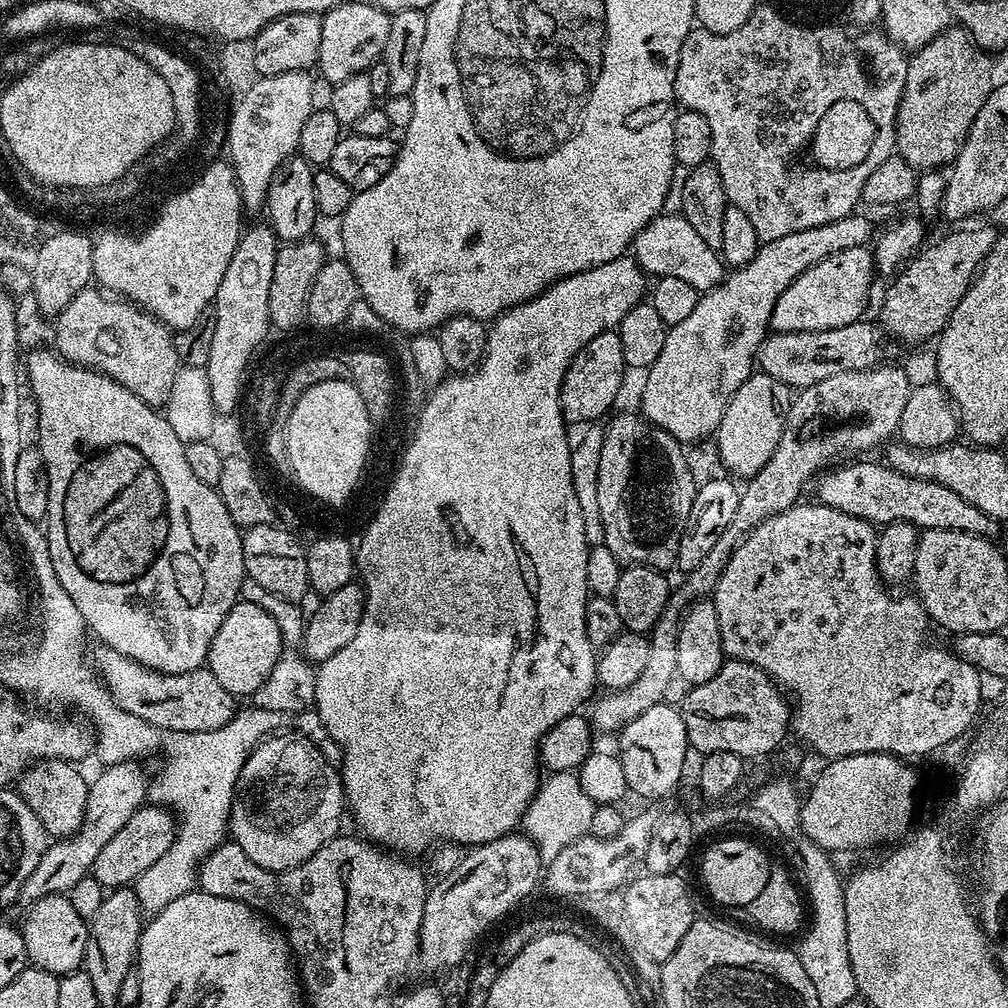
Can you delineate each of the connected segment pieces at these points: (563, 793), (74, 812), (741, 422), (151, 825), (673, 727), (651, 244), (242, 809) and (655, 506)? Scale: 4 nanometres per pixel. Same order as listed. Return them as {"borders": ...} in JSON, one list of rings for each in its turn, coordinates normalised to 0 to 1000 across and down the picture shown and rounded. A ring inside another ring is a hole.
{"borders":[[[[565,766],[547,767],[532,783],[532,791],[524,797],[518,814],[519,824],[532,837],[537,854],[550,852],[565,835],[575,832],[586,822],[587,809],[592,799],[575,779],[574,769]],[[545,773],[545,774],[544,774]]],[[[37,754],[32,761],[20,769],[18,785],[20,791],[38,808],[38,815],[48,824],[49,830],[63,831],[72,829],[81,819],[85,808],[85,792],[88,775],[78,766],[70,754]]],[[[747,371],[740,379],[736,379],[736,383],[732,383],[732,387],[728,387],[716,411],[716,419],[708,430],[710,448],[722,467],[719,469],[730,474],[745,474],[752,470],[752,466],[756,466],[756,462],[760,462],[760,458],[764,458],[772,443],[772,435],[776,435],[780,412],[779,398],[774,398],[770,389],[778,388],[776,379],[757,371]]],[[[141,800],[131,809],[129,815],[101,839],[101,844],[97,846],[97,851],[93,855],[90,868],[98,875],[104,883],[112,883],[130,878],[138,869],[145,867],[165,843],[175,830],[176,814],[172,807],[162,800]]],[[[663,696],[645,700],[645,704],[633,708],[613,728],[615,734],[614,766],[623,777],[623,786],[632,786],[643,794],[663,790],[671,782],[679,766],[679,753],[685,747],[679,712],[674,701],[666,702]]],[[[674,212],[650,214],[631,233],[625,250],[635,261],[635,267],[644,275],[673,276],[688,284],[688,288],[695,292],[711,286],[720,273],[720,263],[713,249],[700,244],[700,240],[696,240],[696,236],[688,229],[688,224],[685,224],[685,220],[681,220],[681,216]]],[[[286,724],[261,733],[243,753],[231,784],[230,807],[226,810],[228,829],[240,839],[248,855],[256,855],[269,865],[288,863],[304,855],[323,835],[338,824],[337,813],[343,810],[341,777],[337,775],[334,759],[328,758],[319,744],[305,731]]],[[[628,409],[609,414],[599,425],[593,461],[593,501],[600,527],[598,540],[616,561],[636,560],[642,563],[663,565],[671,559],[673,538],[681,522],[681,510],[685,510],[685,502],[688,499],[692,476],[687,473],[687,464],[679,453],[680,445],[675,438],[661,431],[661,427],[646,421],[638,412]]]]}

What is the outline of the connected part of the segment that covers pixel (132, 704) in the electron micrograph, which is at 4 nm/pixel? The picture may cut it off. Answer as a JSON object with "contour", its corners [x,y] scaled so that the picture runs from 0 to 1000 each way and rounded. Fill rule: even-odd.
{"contour":[[[99,639],[95,648],[90,648],[89,655],[97,668],[111,695],[121,702],[149,716],[154,722],[167,726],[200,726],[216,724],[232,712],[236,703],[235,691],[229,690],[212,673],[205,661],[199,661],[181,669],[154,667],[125,649],[117,649],[109,641]]]}

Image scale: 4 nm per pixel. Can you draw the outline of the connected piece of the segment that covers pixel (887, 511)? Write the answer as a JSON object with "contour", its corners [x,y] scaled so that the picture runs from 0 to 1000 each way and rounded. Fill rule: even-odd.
{"contour":[[[853,454],[850,460],[837,458],[832,462],[822,463],[813,469],[809,477],[809,495],[827,506],[835,506],[847,514],[855,514],[866,522],[888,520],[897,516],[916,526],[947,526],[961,528],[967,532],[987,533],[989,517],[984,516],[970,502],[962,502],[958,494],[946,490],[942,482],[935,482],[926,476],[916,476],[914,472],[900,472],[891,466],[882,464],[880,459],[868,460],[865,456]]]}

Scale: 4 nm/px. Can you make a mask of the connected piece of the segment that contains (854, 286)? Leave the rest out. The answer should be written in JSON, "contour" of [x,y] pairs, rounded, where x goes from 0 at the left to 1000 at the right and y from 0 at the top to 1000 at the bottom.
{"contour":[[[860,245],[823,252],[823,256],[792,272],[792,276],[788,276],[788,280],[784,280],[780,288],[776,288],[766,308],[765,328],[811,329],[846,321],[858,313],[857,305],[861,302],[865,274],[869,273],[869,259]]]}

